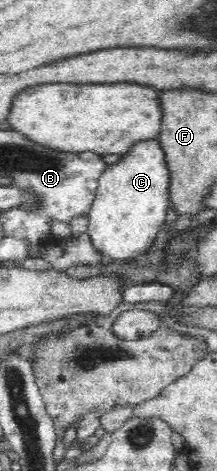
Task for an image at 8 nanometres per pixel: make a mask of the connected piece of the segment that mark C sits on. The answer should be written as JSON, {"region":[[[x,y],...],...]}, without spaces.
{"region":[[[155,138],[135,143],[119,162],[108,165],[99,177],[95,200],[88,214],[87,233],[96,251],[109,256],[112,260],[129,260],[147,254],[147,250],[155,242],[157,232],[165,225],[167,210],[170,207],[168,195],[170,184],[165,153],[159,140]]]}

